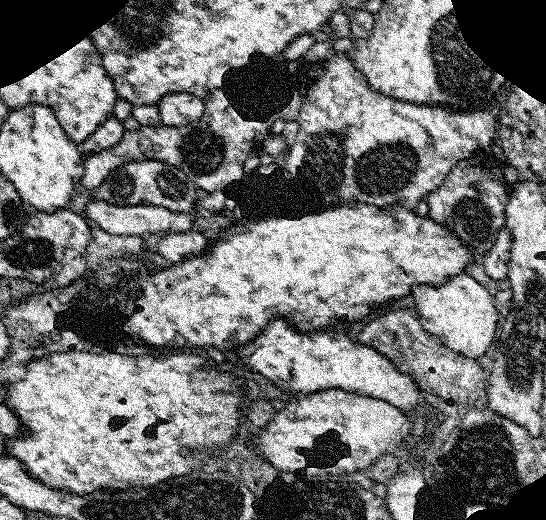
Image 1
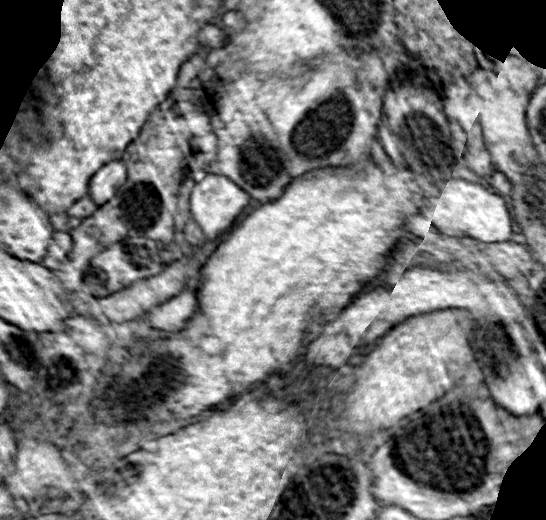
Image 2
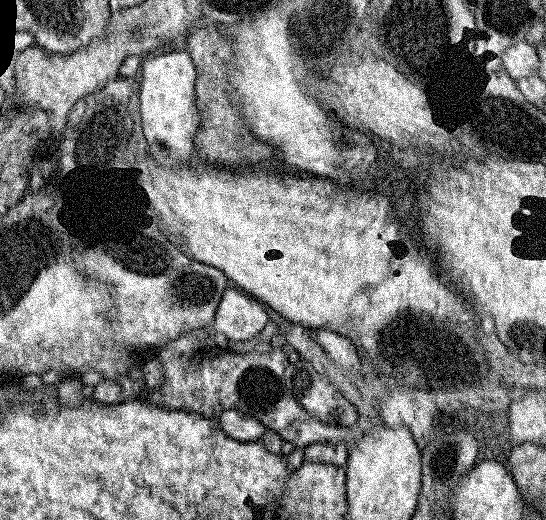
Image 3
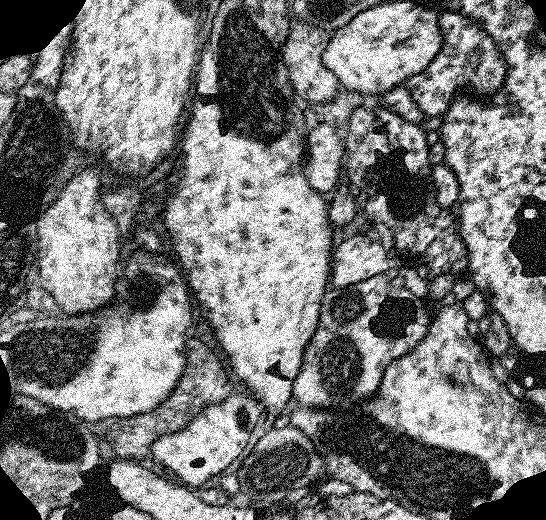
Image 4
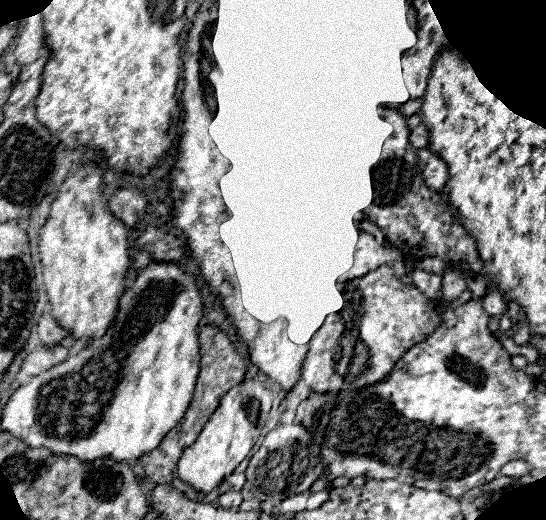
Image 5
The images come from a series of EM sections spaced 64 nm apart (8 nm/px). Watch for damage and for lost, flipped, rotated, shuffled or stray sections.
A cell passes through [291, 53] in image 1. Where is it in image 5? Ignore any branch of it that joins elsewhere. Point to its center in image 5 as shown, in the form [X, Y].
[495, 305]

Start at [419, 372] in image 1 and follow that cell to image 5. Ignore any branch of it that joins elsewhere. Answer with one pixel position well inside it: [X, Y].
[222, 367]

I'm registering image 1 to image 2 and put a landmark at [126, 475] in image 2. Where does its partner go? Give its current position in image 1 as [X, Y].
[40, 369]

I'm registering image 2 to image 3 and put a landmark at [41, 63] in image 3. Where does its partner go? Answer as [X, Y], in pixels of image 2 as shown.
[521, 84]

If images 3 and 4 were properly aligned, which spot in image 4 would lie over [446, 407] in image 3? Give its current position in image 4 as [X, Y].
[284, 29]

